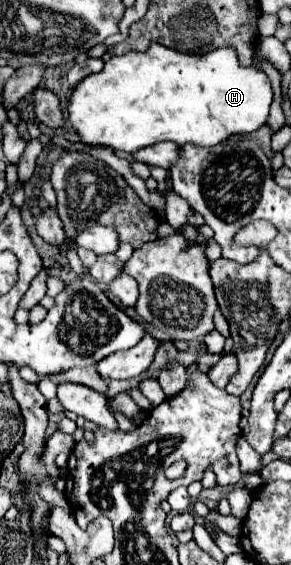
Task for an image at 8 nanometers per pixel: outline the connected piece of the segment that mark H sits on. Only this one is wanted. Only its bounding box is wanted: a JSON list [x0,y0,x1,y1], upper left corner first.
[70,44,274,152]

